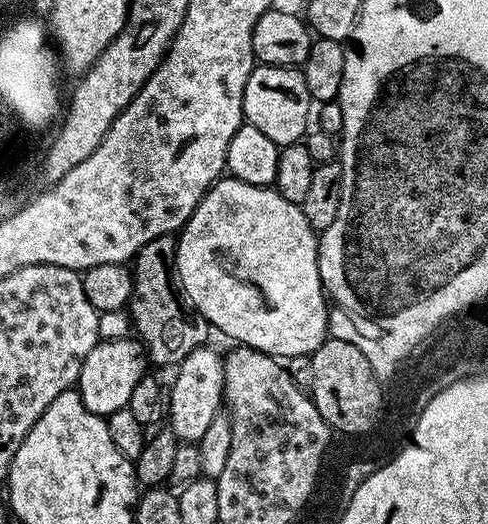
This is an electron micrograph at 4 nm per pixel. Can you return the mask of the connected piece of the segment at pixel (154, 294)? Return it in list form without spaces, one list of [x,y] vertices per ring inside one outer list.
[[[174,234],[148,240],[132,259],[134,291],[128,303],[128,313],[137,337],[146,348],[149,361],[158,366],[177,367],[196,348],[211,340],[212,327],[196,307],[184,304],[182,285],[178,279],[178,239]]]

